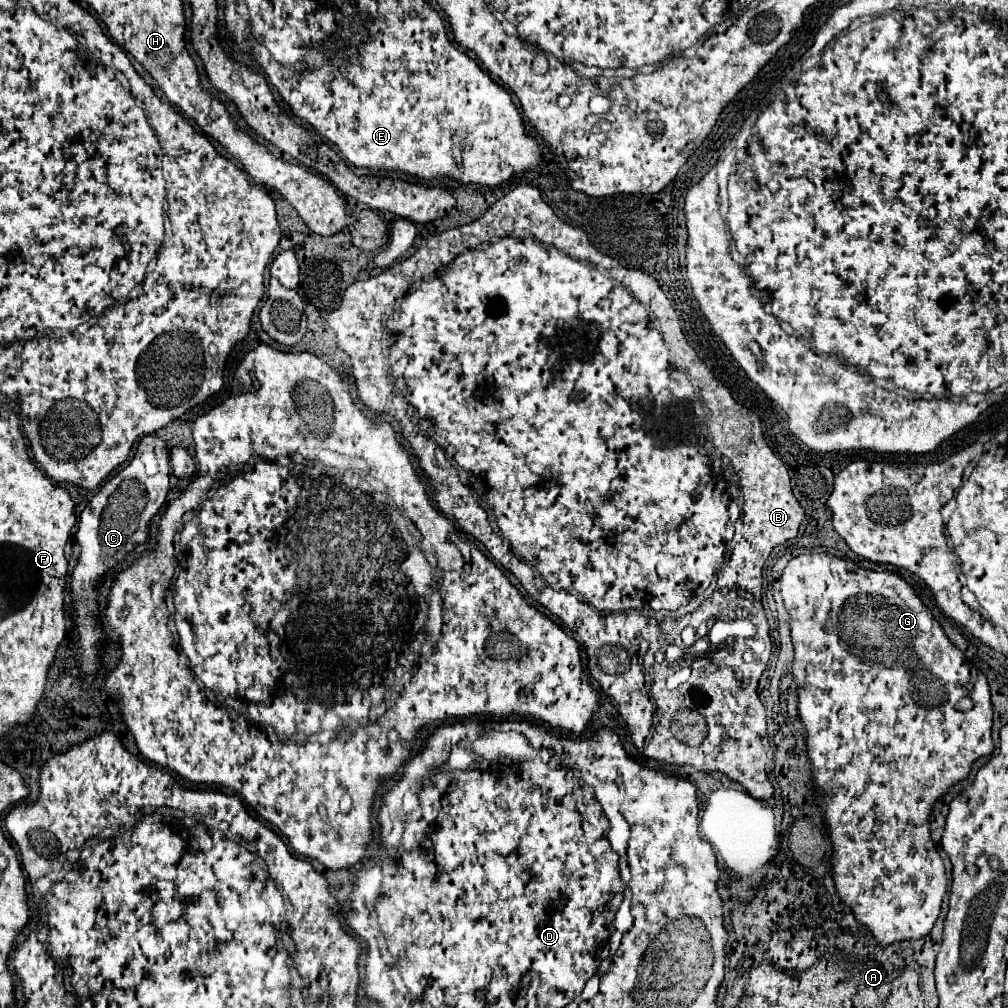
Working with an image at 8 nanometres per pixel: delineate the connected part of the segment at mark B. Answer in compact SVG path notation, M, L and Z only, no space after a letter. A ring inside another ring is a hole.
M518 184L518 186L516 186L516 188L514 188L514 190L510 190L510 192L508 192L508 194L504 194L504 196L502 196L502 198L498 198L498 200L496 200L496 202L494 202L494 204L492 204L492 206L490 206L490 208L488 208L488 210L486 210L486 214L484 214L484 216L482 216L482 218L478 218L478 220L476 220L476 222L470 222L470 224L464 224L464 226L458 226L458 228L452 228L452 230L446 230L446 231L443 231L443 232L441 232L441 233L436 233L436 234L434 234L434 235L432 235L432 236L430 236L430 238L428 238L428 239L427 239L427 240L426 240L426 243L425 243L425 244L424 244L424 245L422 245L422 246L421 246L421 247L420 247L420 250L418 250L418 252L414 252L414 254L412 254L412 256L410 256L410 258L406 258L406 260L402 260L402 262L396 262L396 264L392 264L392 266L390 266L390 268L386 268L386 270L382 270L382 272L380 272L380 274L378 274L378 276L372 276L372 278L368 278L368 280L360 280L360 282L354 282L354 284L350 284L350 286L348 286L348 288L346 288L346 290L344 290L344 296L342 296L342 302L340 302L340 306L338 306L338 308L336 308L336 310L334 310L334 312L332 312L332 314L330 314L330 318L328 318L328 324L330 324L330 328L332 328L332 330L334 330L334 332L336 332L336 340L338 340L338 346L340 346L340 348L342 348L342 350L344 350L344 352L346 352L346 354L348 354L348 356L350 356L350 364L352 364L352 376L354 376L354 382L356 382L356 390L358 390L358 398L360 398L360 400L362 400L362 402L364 402L364 404L366 404L366 406L368 406L368 408L370 408L370 410L374 410L374 412L388 412L388 414L392 414L392 416L394 416L394 418L396 418L396 420L398 420L398 424L400 424L400 434L402 434L402 438L406 438L406 440L408 440L408 444L410 444L410 446L412 446L412 450L414 450L414 454L416 454L416 458L418 458L418 464L420 464L420 468L422 468L422 470L424 470L424 476L426 476L426 480L428 480L428 484L430 484L430 488L432 488L432 490L434 490L434 500L436 500L436 506L438 506L438 508L440 508L440 510L442 510L442 512L444 512L444 514L446 514L446 516L450 516L450 518L454 518L454 520L456 520L456 522L458 522L458 524L460 524L460 528L462 528L462 530L464 530L464 532L468 532L468 534L472 534L472 536L474 536L474 538L476 538L476 540L480 540L480 542L482 542L482 544L484 544L484 546L486 546L486 550L488 550L488 552L490 552L490 556L492 556L492 558L496 558L496 560L498 560L498 562L500 562L500 564L502 564L502 566L504 566L504 568L508 568L508 570L510 570L510 572L512 572L512 574L514 574L514 576L516 576L516 578L518 578L518 580L520 580L520 584L522 584L522 586L524 586L524 588L526 588L526 592L528 592L528 594L530 594L530 598L532 598L532 600L534 600L534 602L538 602L538 604L542 604L542 606L544 606L544 608L548 608L548 610L550 610L550 612L552 612L552 614L556 614L556 616L558 616L558 618L560 618L560 620L562 620L562 622L564 622L564 624L566 624L566 626L568 626L568 628L570 628L570 630L572 630L572 632L576 632L576 636L578 636L578 638L580 638L580 640L582 640L582 644L584 644L584 648L586 648L586 654L588 654L588 664L586 664L586 666L588 666L588 672L590 672L590 674L592 674L592 678L594 678L594 680L596 680L596 682L598 682L598 684L600 684L600 688L602 688L602 690L604 690L604 694L606 694L606 696L608 696L608 698L610 698L610 702L612 702L612 704L614 704L614 706L616 706L616 710L618 710L618 714L620 714L620 716L622 716L622 718L624 718L624 722L626 722L626 724L628 724L628 730L630 730L630 736L632 736L632 742L634 742L634 746L636 746L636 748L638 748L638 750L640 750L640 752L642 752L642 754L646 754L646 756L648 756L648 758L654 758L654 760L662 760L662 762L666 762L666 764L676 764L676 766L684 766L684 764L690 764L690 766L694 766L694 768L700 768L700 770L720 770L720 772L724 772L724 774L726 774L726 776L730 776L730 780L734 780L734 782L738 782L738 784L742 784L742 786L744 786L744 788L746 788L746 790L748 790L748 792L750 792L750 794L752 794L752 796L754 796L754 798L760 798L760 800L768 800L768 798L770 798L770 796L772 796L772 784L770 784L770 782L768 782L768 776L766 776L766 770L764 770L764 768L766 768L766 750L768 750L768 746L766 746L766 736L768 736L768 732L766 732L766 728L768 728L768 724L766 724L766 712L764 712L764 706L762 706L762 702L760 702L760 698L758 698L758 694L756 694L756 688L758 688L758 680L760 680L760 676L762 676L762 672L764 672L764 668L767 668L767 665L768 665L768 663L769 663L769 661L770 661L770 659L771 659L771 654L772 654L772 648L773 648L773 644L772 644L772 641L771 641L771 637L770 637L770 634L769 634L769 629L770 629L770 627L769 627L769 623L768 623L768 620L767 620L767 618L766 618L766 615L765 615L765 611L764 611L764 610L762 610L762 608L763 608L763 606L760 606L760 602L756 602L756 598L754 598L754 602L752 602L752 604L754 604L754 606L752 606L752 604L750 604L750 606L740 606L740 608L738 608L738 610L748 610L748 612L750 612L750 616L748 616L748 620L750 620L750 622L752 622L752 626L754 626L754 628L756 628L756 634L752 634L752 638L732 638L732 642L722 642L722 640L726 640L726 638L728 638L728 636L730 636L730 620L720 620L720 616L718 616L718 614L722 614L722 616L724 616L724 610L730 610L730 606L732 606L732 608L734 608L734 612L736 612L736 588L762 588L762 586L763 586L763 584L764 584L764 579L763 579L763 577L762 577L762 566L764 566L764 562L766 562L766 558L768 558L768 556L770 556L770 552L772 552L772 550L774 550L774 546L778 546L778 544L782 544L782 542L786 542L786 540L792 540L792 538L796 538L796 534L798 534L798 530L800 530L800 524L802 524L802 520L804 520L804 508L802 508L802 506L800 506L800 504L798 504L798 500L796 500L796 498L794 498L794 494L792 494L792 486L790 486L790 474L788 474L788 470L786 470L786 466L784 466L784 462L782 462L782 460L780 460L780 458L778 458L778 456L776 456L776 454L774 454L774 452L772 452L772 450L770 450L770 448L768 448L768 444L766 444L766 440L764 440L764 434L762 434L762 428L760 428L760 418L758 418L758 414L754 414L754 412L752 412L752 410L748 410L748 408L744 408L744 406L742 406L742 404L738 404L738 402L736 402L736 400L734 400L734 398L732 398L732 394L730 394L730 390L728 390L728 388L726 388L726 386L724 386L724 384L722 384L722 382L720 382L720 380L716 380L716 376L714 376L714 372L712 372L712 370L710 370L710 368L708 368L708 366L706 366L706 364L704 364L704 362L702 362L702 360L700 360L700 358L698 358L698 356L696 356L696 352L694 352L694 349L693 349L693 348L692 348L692 347L691 347L691 346L690 346L690 345L689 345L689 344L688 344L688 342L687 342L687 340L686 340L686 338L685 338L685 336L684 336L684 333L683 333L683 331L682 331L682 329L681 329L681 326L680 326L680 323L679 323L679 320L678 320L678 317L677 317L677 314L676 314L676 311L675 311L675 310L674 310L674 308L673 308L673 306L672 306L672 303L671 303L671 302L670 302L670 300L668 300L668 298L667 298L667 296L666 296L666 294L664 294L664 292L663 292L663 290L662 290L662 289L661 289L661 288L660 288L660 286L658 286L658 284L656 284L656 280L654 280L654 278L650 278L650 276L648 276L648 274L646 274L646 272L642 272L642 271L641 271L641 270L638 270L638 269L634 269L634 268L627 268L627 267L625 267L625 266L620 266L620 264L618 264L618 260L616 260L616 259L615 259L615 258L612 258L612 257L610 257L610 256L607 256L607 257L606 257L606 256L604 256L604 254L602 254L602 252L598 252L598 250L596 250L596 248L594 248L594 246L590 246L590 256L588 256L588 236L586 236L586 232L584 232L584 230L580 230L580 228L574 228L574 226L570 226L570 224L566 224L566 222L564 222L564 220L562 220L562 218L558 218L558 216L556 216L556 212L554 212L554 210L552 210L552 208L550 208L550 204L546 204L546 202L544 202L544 198L542 198L542 194L540 194L540 192L538 192L538 188L534 188L534 186L530 186L530 184ZM516 226L518 226L518 228L524 228L524 230L530 230L530 232L532 232L532 234L534 234L534 238L536 238L536 240L538 240L538 242L536 242L536 240L534 240L534 238L532 238L532 236L524 236L524 238L514 238L514 236L508 236L508 234L512 234L512 232L514 232L514 228L516 228ZM482 242L490 242L490 244L488 244L488 246L486 246L486 248L476 248L476 250L468 250L468 252L464 252L464 250L466 250L466 248L474 248L474 246L476 246L476 244L482 244ZM600 268L606 268L606 270L607 270L607 274L600 274ZM420 278L428 278L428 280L424 280L424 282L422 282L422 284L418 284L418 286L416 286L416 290L410 290L410 288L412 288L412 286L414 286L414 284L416 284L416 282L420 282ZM391 336L392 336L392 344L390 344L390 346L388 346L388 360L390 360L390 368L392 368L392 376L390 376L390 374L388 374L388 362L386 362L386 356L384 356L384 352L382 352L382 340L383 340L383 339L384 339L384 338L388 338L388 337L391 337ZM670 388L687 388L687 392L693 392L693 400L688 400L688 398L678 398L678 396L676 396L676 394L672 394L672 390L670 390ZM402 396L404 396L404 398L406 398L406 402L408 402L408 404L412 404L412 406L414 406L414 410L416 410L416 414L414 414L414 416L416 416L416 420L414 420L414 418L412 418L412 414L410 414L410 406L408 406L408 404L406 404L406 402L402 402L402 400L404 400L404 398L402 398ZM704 406L706 406L706 408L708 408L708 410L710 410L710 414L712 414L712 420L720 420L720 424L722 424L722 434L724 434L724 454L728 454L728 456L734 456L734 460L738 460L738 476L740 476L740 484L738 484L738 480L737 480L737 479L736 479L736 478L735 478L735 474L732 474L732 470L730 470L730 466L728 466L728 458L724 458L724 456L722 456L722 454L720 454L720 452L718 452L718 450L716 450L716 476L714 476L714 442L712 442L712 436L710 436L710 428L708 428L708 422L710 422L710 418L688 418L688 416L708 416L708 410L706 410L706 408L704 408ZM444 452L448 452L448 454L450 454L450 456L452 456L452 460L454 460L454 462L456 462L456 466L458 466L458 468L462 468L462 470L464 470L464 472L466 472L466 474L468 474L468 482L470 482L470 488L472 488L472 492L470 492L470 488L468 488L468 486L466 486L466 484L464 484L464 482L462 482L462 480L460 480L460 476L458 476L458 470L456 470L456 466L454 466L454 462L452 462L452 460L450 460L450 458L448 458L448 456L446 456L446 454L444 454ZM743 508L744 508L744 516L742 516L742 522L744 522L744 528L742 528L742 540L740 540L740 542L738 542L738 544L736 544L736 548L735 548L735 545L727 545L727 544L728 544L728 542L729 542L729 541L730 541L730 540L732 540L732 538L733 538L733 536L734 536L734 532L735 532L735 527L734 527L734 522L736 522L736 520L738 520L738 516L740 516L740 512L741 512L741 514L742 514L742 513L743 513ZM510 546L512 546L512 550L514 550L514 552L516 552L516 554L518 554L518 556L522 556L522 558L524 558L524 560L526 560L526 562L528 562L528 564L532 564L532 566L534 566L534 570L536 570L536 572L538 572L538 574L540 574L540 576L542 576L542 578L544 578L544 580L546 580L546 582L548 582L548 584L550 584L550 586L548 586L548 584L546 584L546 582L544 582L544 580L542 580L542 578L540 578L540 576L538 576L538 574L536 574L536 572L534 572L534 570L532 570L532 566L528 566L528 564L526 564L526 562L524 562L524 560L522 560L522 558L518 558L518 556L516 556L516 554L514 554L514 552L512 552L512 550L510 550ZM726 552L729 552L729 553L730 553L730 555L731 555L731 553L732 553L732 556L730 556L730 560L728 560L728 562L726 562ZM714 576L717 576L717 577L718 577L718 580L717 580L717 585L716 585L716 588L715 588L715 590L714 590L714 592L713 592L713 594L712 594L712 595L711 595L711 596L710 596L710 597L709 597L709 598L708 598L708 599L705 599L705 600L703 600L703 601L702 601L702 602L700 602L700 597L699 597L699 596L700 596L700 594L702 594L702 592L704 592L704 590L706 590L706 588L708 588L708 586L710 586L710 582L712 582L712 578L714 578ZM574 594L578 594L578 596L582 596L582 600L584 600L584 602L588 602L588 604L590 604L590 606L580 606L580 600L578 600L578 598L576 598L576 596L574 596ZM688 602L690 602L690 603L689 603L689 604L690 604L690 607L696 607L696 609L695 609L695 610L694 610L694 611L692 611L692 612L690 612L690 613L688 613L688 614L686 614L686 615L684 615L684 616L682 616L682 617L680 617L680 618L677 618L677 619L672 619L672 618L671 618L671 617L666 617L666 618L664 618L664 620L663 620L663 621L662 621L662 623L661 623L661 625L660 625L660 622L659 622L659 621L658 621L658 626L660 626L660 628L664 628L664 624L668 624L668 622L670 622L670 620L672 620L672 622L678 622L678 620L688 620L688 622L678 622L678 632L680 632L680 633L681 633L681 632L682 632L682 630L683 630L683 629L684 629L684 628L685 628L685 627L688 627L688 626L689 626L689 627L691 627L691 628L693 628L693 629L694 629L694 630L695 630L695 633L696 633L696 640L697 640L697 641L698 641L698 640L699 640L699 637L701 637L701 638L704 638L704 639L706 639L706 640L707 640L707 641L708 641L708 644L716 644L716 642L720 642L720 646L718 646L718 644L716 644L716 646L709 646L709 647L712 647L712 648L713 648L713 649L717 649L717 652L716 652L716 654L713 654L713 652L712 652L712 654L708 654L708 656L702 656L702 657L701 657L701 658L698 658L698 660L696 660L696 666L688 666L688 678L686 678L686 674L676 674L676 672L672 672L672 670L670 670L670 676L668 676L668 672L666 672L666 670L668 670L668 668L670 668L670 664L668 664L668 662L666 662L666 660L664 660L664 654L665 654L665 649L666 649L666 648L664 648L664 644L662 644L662 640L656 640L656 638L652 638L652 630L656 630L656 632L658 632L658 626L656 626L656 622L654 622L654 620L652 620L652 617L646 617L646 616L642 616L642 614L638 614L638 611L637 611L637 610L635 610L635 609L630 609L630 608L680 608L680 606L686 606L686 604L688 604ZM608 646L620 646L620 650L628 650L628 654L632 654L632 662L628 662L628 674L604 674L604 672L606 672L606 668L604 668L604 654L598 654L598 650L606 650L606 648L608 648ZM678 710L692 710L692 714L700 714L700 726L696 726L696 734L688 734L688 738L684 738L684 736L682 736L682 734L680 734L680 730L676 730L676 718L678 718Z

